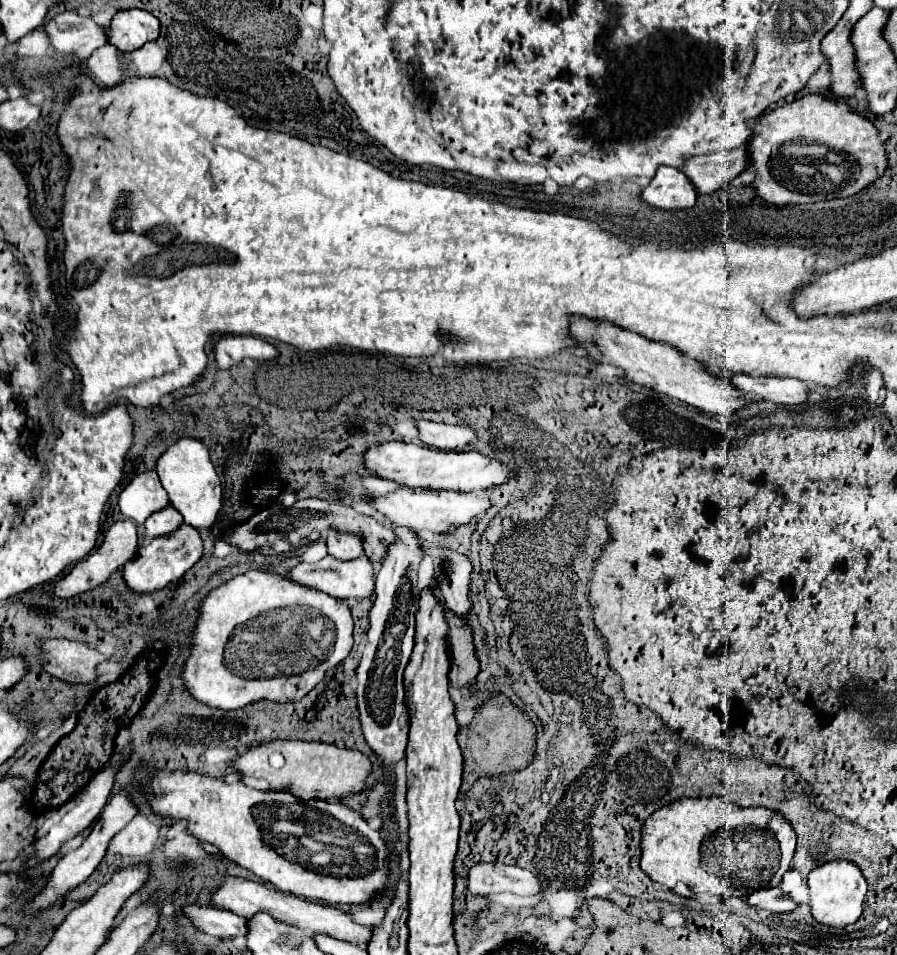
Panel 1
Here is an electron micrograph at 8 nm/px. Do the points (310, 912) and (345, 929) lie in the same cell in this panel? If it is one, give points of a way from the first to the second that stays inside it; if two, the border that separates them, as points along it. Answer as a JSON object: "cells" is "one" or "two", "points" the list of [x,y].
{"cells":"one","points":[[328,916]]}

